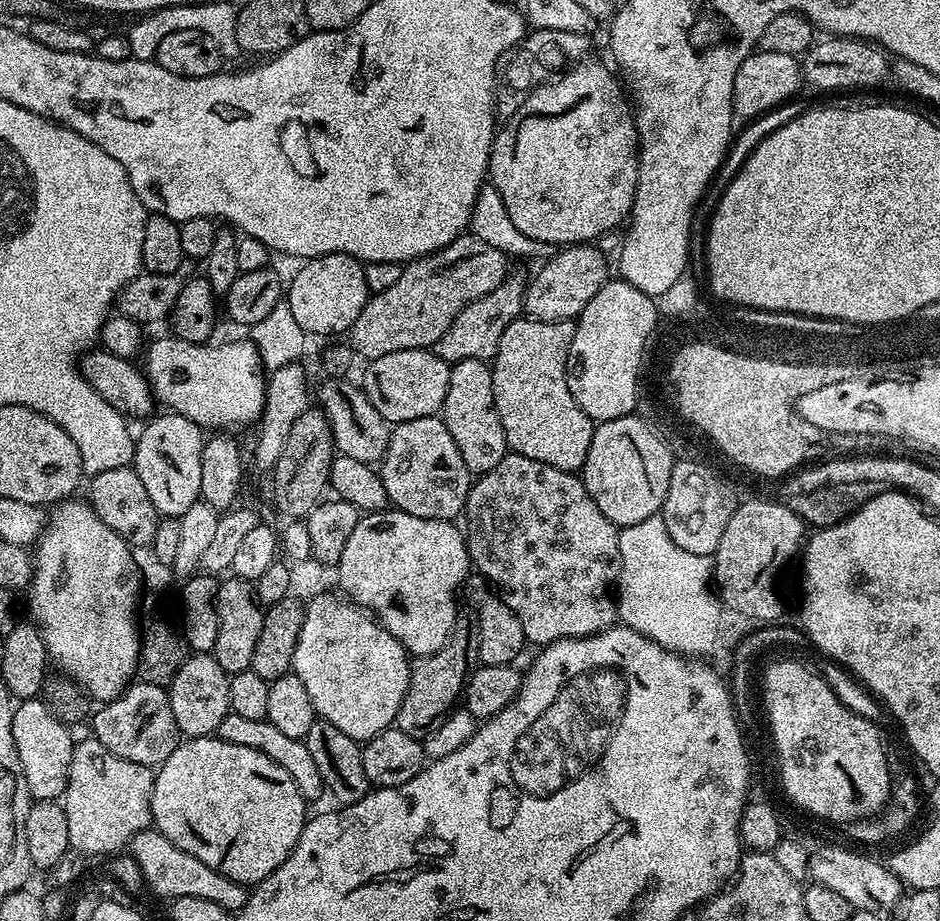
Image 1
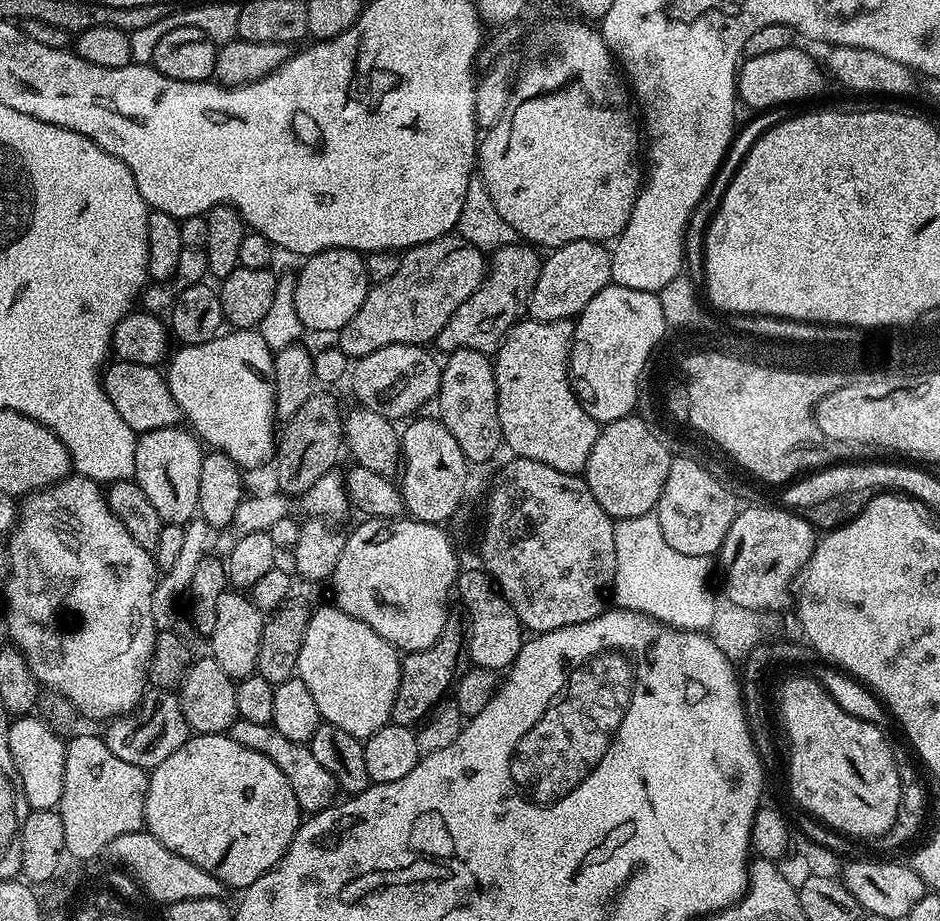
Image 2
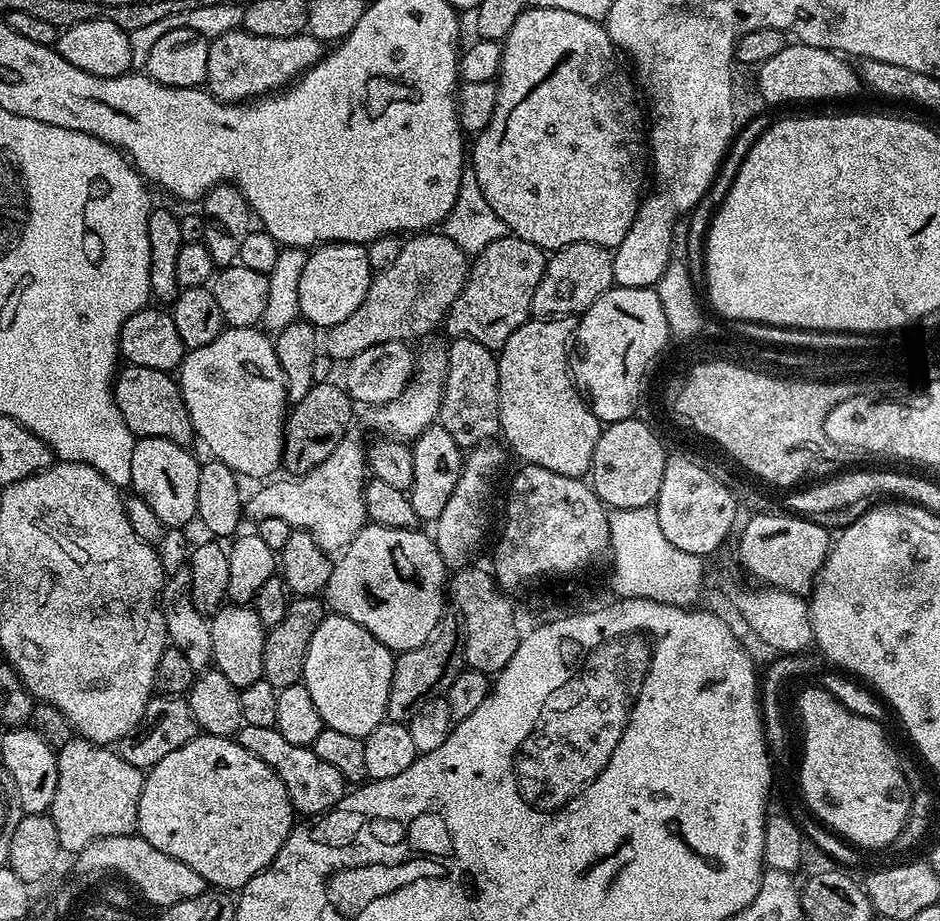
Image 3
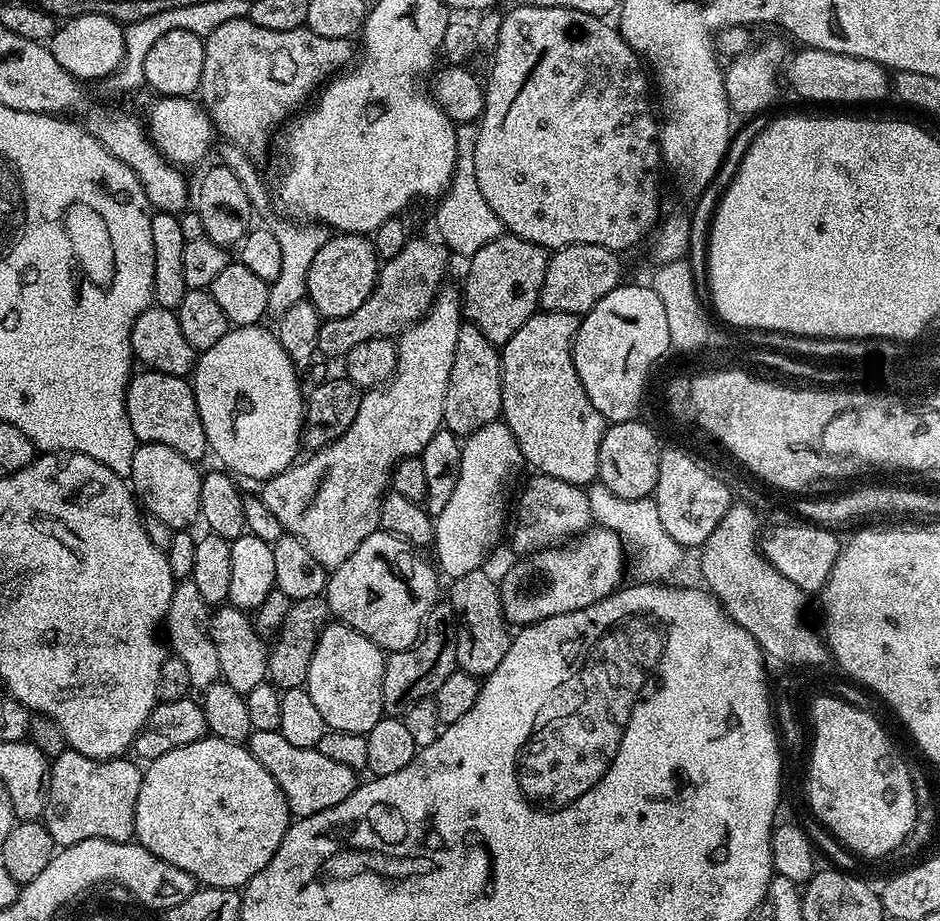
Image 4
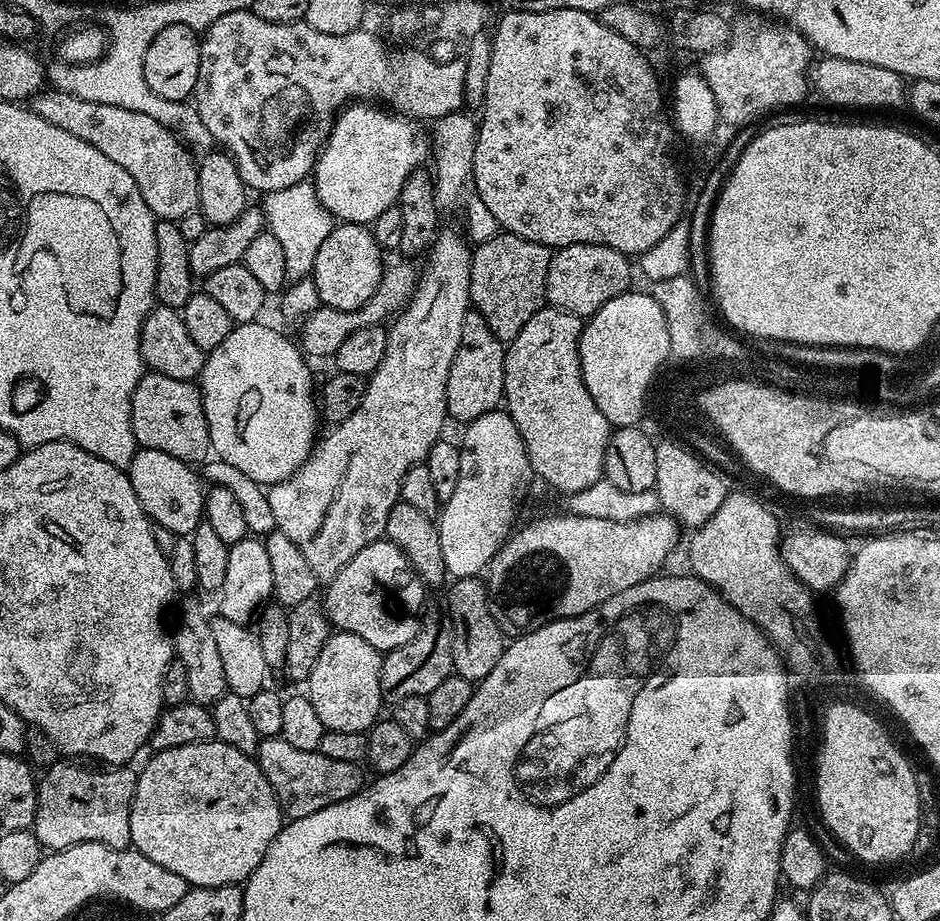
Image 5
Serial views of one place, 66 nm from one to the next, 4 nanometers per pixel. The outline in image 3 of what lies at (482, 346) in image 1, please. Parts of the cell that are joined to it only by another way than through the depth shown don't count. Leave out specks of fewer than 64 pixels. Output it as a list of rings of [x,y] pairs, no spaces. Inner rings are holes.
[[[506,235],[498,242],[490,242],[471,261],[468,269],[468,281],[464,283],[462,294],[450,306],[442,325],[449,337],[465,336],[482,342],[482,346],[499,350],[504,343],[532,316],[534,290],[542,282],[542,274],[548,265],[545,249],[526,242],[526,238]]]

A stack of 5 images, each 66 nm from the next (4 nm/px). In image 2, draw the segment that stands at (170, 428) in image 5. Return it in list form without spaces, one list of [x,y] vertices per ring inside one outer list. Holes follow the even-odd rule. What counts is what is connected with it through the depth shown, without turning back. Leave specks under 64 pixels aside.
[[[113,359],[103,369],[102,383],[106,398],[114,402],[114,410],[118,410],[122,422],[126,422],[126,426],[130,426],[130,430],[137,434],[175,428],[181,423],[180,407],[178,402],[174,402],[174,394],[170,394],[165,373],[159,367]]]

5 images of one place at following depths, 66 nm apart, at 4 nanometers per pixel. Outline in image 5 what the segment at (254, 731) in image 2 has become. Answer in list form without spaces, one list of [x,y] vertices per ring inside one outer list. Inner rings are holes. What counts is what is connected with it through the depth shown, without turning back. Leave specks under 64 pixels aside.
[[[281,735],[263,737],[255,750],[254,759],[262,774],[266,774],[280,803],[280,811],[288,820],[306,818],[306,814],[326,810],[326,806],[334,806],[334,802],[350,798],[366,784],[366,779],[360,773],[361,765],[326,758],[326,754],[318,750],[298,750],[298,746],[290,746],[290,742],[286,742]]]

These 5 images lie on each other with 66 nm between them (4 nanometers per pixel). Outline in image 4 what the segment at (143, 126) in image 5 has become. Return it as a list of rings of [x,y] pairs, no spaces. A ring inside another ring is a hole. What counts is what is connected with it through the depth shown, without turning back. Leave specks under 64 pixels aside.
[[[96,108],[85,120],[82,120],[82,124],[95,140],[102,142],[102,146],[106,146],[106,150],[110,150],[110,154],[114,154],[114,158],[118,158],[118,162],[122,162],[126,166],[130,166],[130,170],[134,170],[134,174],[140,179],[140,185],[144,188],[149,204],[156,212],[180,214],[189,207],[190,192],[188,196],[188,184],[184,181],[183,174],[180,173],[183,171],[177,165],[168,163],[151,139],[140,140],[140,132],[142,136],[141,121],[139,124],[132,116]]]

